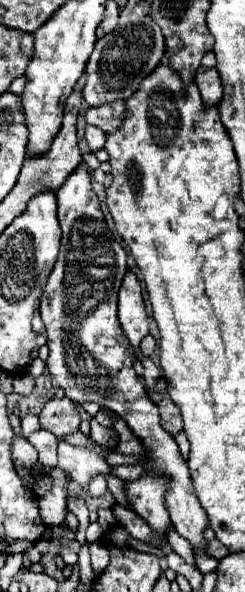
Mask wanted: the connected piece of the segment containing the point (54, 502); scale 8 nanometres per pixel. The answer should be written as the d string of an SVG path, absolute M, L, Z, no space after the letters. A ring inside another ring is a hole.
M53 468L49 476L53 478L53 488L39 498L39 510L47 526L57 526L65 520L65 514L67 514L65 496L67 496L67 484L71 482L71 478L61 468Z

